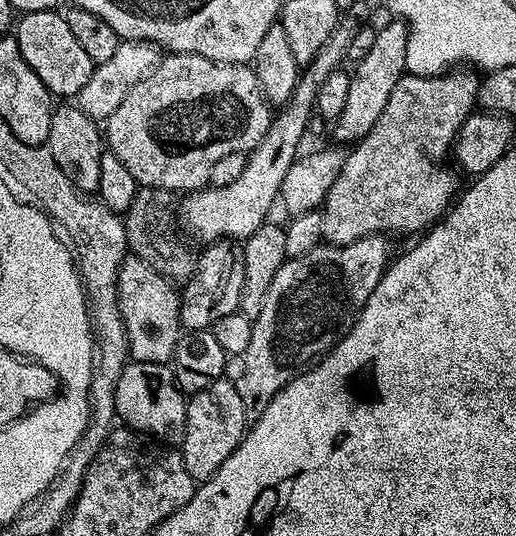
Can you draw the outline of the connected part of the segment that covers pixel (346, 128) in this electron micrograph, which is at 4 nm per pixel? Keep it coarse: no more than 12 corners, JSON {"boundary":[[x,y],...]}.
{"boundary":[[390,18],[357,61],[339,145],[363,140],[407,75],[406,21]]}

